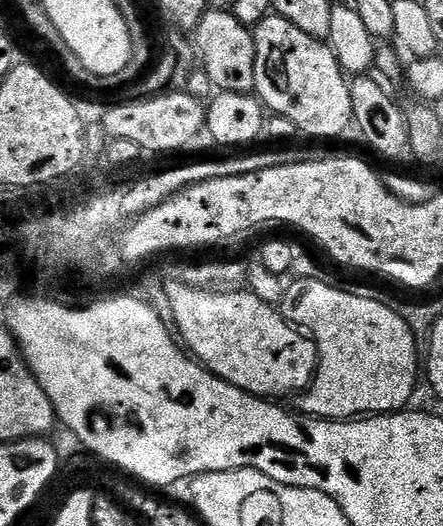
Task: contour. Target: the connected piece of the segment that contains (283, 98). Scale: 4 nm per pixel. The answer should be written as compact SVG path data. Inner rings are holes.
M268 16L253 30L253 43L255 94L273 114L291 120L291 124L295 124L302 135L310 134L313 138L337 138L345 129L350 129L353 113L347 75L322 39L307 36L307 32L299 32L299 28L291 24L291 20Z

